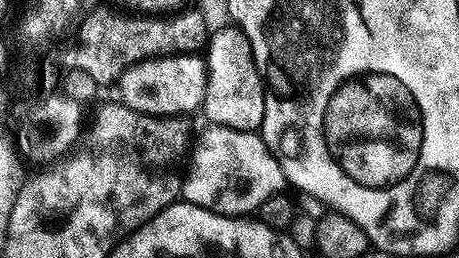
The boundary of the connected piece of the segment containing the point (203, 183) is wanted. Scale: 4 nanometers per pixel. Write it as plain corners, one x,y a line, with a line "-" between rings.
213,124
205,128
193,145
183,175
183,201
220,215
243,217
255,213
264,200
285,189
283,170
259,133

